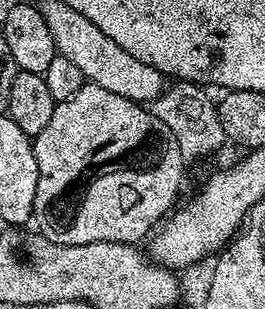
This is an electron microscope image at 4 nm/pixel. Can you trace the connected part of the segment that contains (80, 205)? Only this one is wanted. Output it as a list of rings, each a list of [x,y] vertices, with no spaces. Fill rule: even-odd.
[[[86,82],[82,86],[82,90],[78,90],[78,94],[74,94],[74,98],[59,101],[54,114],[50,117],[49,124],[43,128],[42,134],[38,134],[32,140],[32,149],[34,158],[38,162],[38,190],[34,190],[34,210],[32,211],[34,224],[40,227],[37,228],[39,235],[55,244],[82,246],[86,242],[122,242],[123,244],[139,245],[140,239],[144,235],[147,237],[169,215],[177,203],[176,194],[180,190],[180,183],[184,180],[186,161],[179,149],[178,138],[174,136],[170,128],[160,122],[145,105],[135,104],[130,98],[122,98],[122,94],[113,94],[110,90],[102,90],[102,86],[97,84]]]

